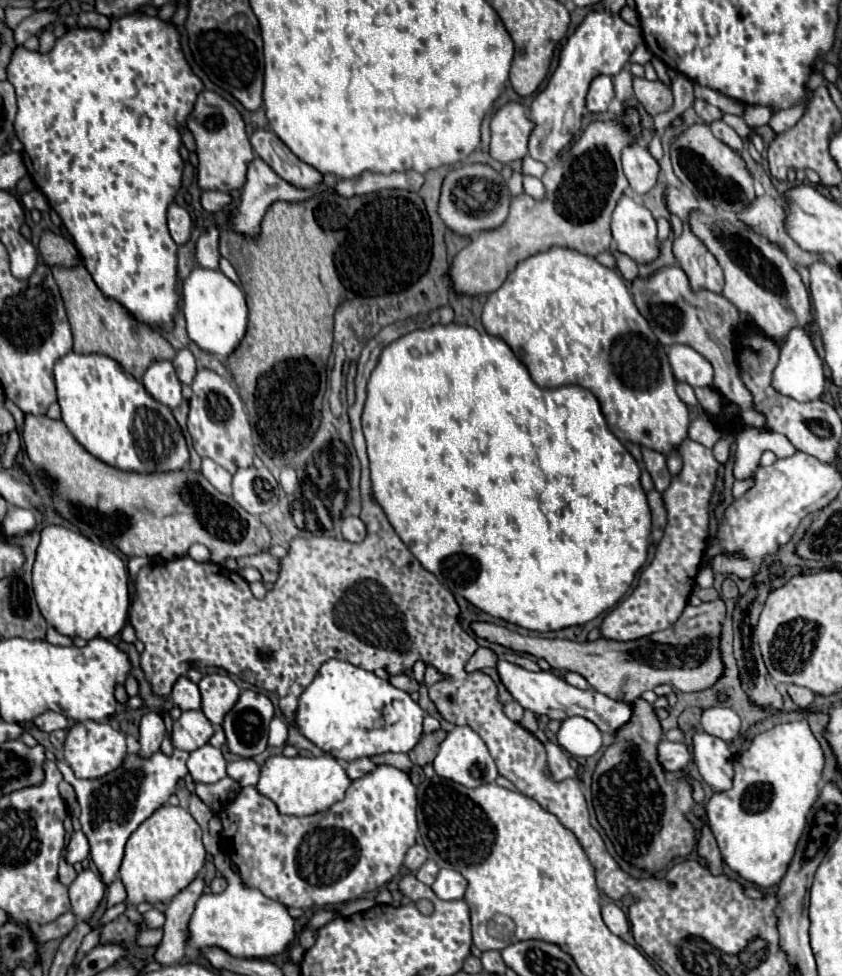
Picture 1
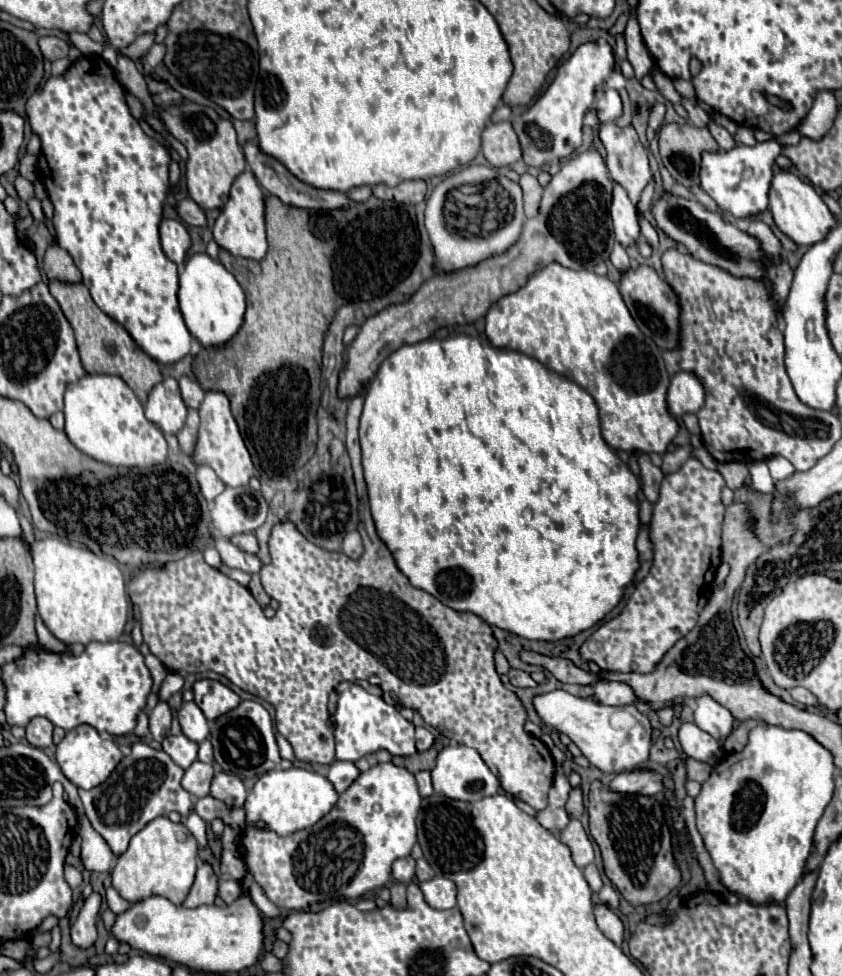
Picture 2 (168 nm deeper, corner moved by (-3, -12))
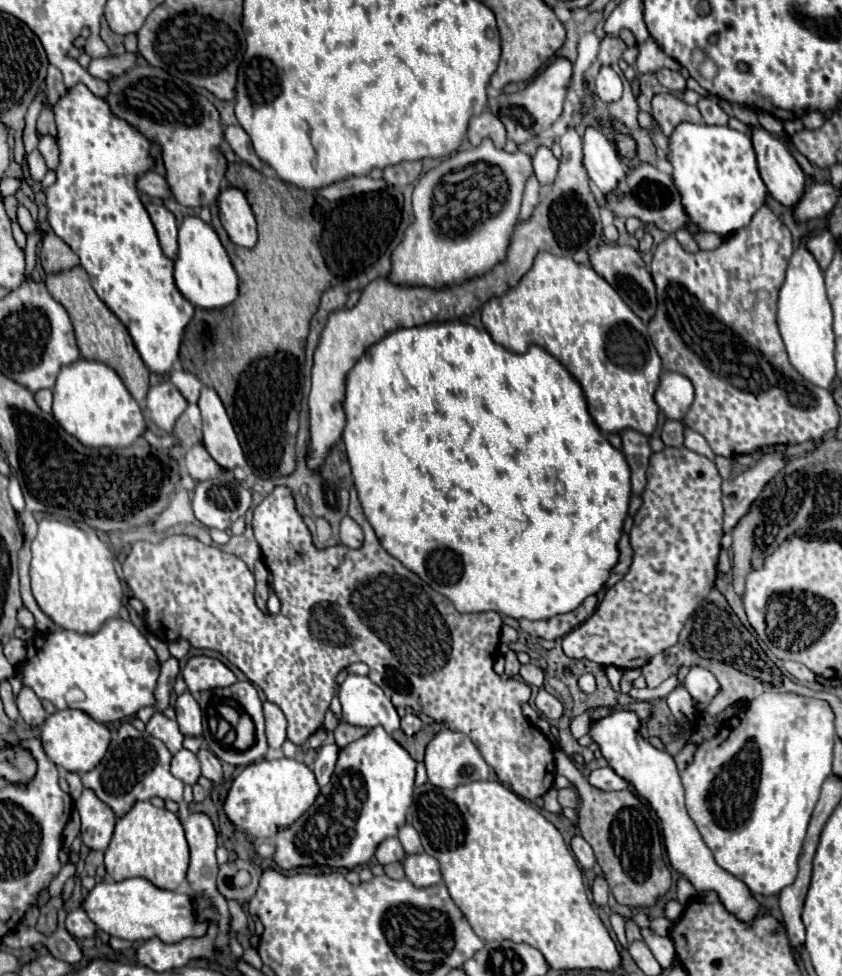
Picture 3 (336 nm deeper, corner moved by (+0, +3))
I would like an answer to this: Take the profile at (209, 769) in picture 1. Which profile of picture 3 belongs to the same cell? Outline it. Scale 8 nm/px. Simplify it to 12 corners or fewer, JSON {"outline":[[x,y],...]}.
{"outline":[[177,752],[171,772],[191,786],[201,776],[195,752]]}

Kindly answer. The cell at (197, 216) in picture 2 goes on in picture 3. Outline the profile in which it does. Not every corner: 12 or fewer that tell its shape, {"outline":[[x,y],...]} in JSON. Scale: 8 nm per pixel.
{"outline":[[147,172],[137,188],[153,198],[173,196],[167,180],[157,172]]}

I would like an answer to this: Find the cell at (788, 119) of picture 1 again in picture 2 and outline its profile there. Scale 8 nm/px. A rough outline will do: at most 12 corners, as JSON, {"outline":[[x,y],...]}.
{"outline":[[776,141],[706,151],[700,187],[732,221],[768,209]]}

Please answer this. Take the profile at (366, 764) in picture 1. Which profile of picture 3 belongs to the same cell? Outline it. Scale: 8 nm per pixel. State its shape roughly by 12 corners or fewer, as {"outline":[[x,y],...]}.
{"outline":[[337,744],[319,748],[313,772],[319,786],[329,782],[339,758]]}

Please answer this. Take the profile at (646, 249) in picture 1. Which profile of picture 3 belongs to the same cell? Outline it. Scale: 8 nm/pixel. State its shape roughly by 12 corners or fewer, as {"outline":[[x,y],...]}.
{"outline":[[595,128],[583,136],[583,164],[603,196],[625,170],[615,148]]}

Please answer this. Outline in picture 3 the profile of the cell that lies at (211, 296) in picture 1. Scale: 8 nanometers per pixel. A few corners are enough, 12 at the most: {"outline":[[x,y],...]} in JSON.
{"outline":[[201,218],[179,224],[175,284],[203,310],[237,298],[237,272]]}

